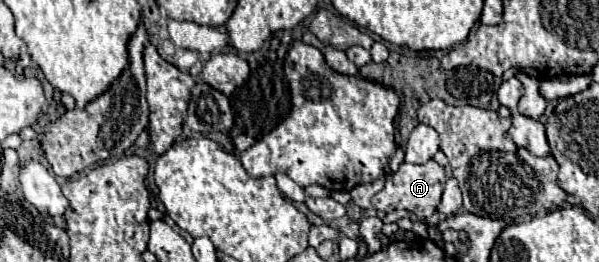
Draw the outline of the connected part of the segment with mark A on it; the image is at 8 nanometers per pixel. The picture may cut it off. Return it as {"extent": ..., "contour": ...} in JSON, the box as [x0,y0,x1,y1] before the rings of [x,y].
{"extent":[371,160,447,220],"contour":[[[429,160],[427,164],[421,164],[421,166],[403,162],[399,166],[399,170],[387,178],[385,188],[371,198],[371,204],[373,204],[373,208],[377,212],[407,210],[407,212],[415,214],[421,220],[429,220],[433,216],[433,212],[437,210],[439,202],[441,202],[441,192],[443,192],[445,180],[447,180],[445,178],[445,170],[435,160]]]}

